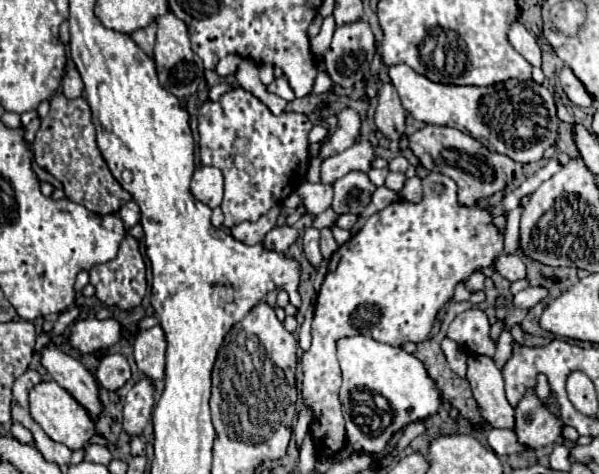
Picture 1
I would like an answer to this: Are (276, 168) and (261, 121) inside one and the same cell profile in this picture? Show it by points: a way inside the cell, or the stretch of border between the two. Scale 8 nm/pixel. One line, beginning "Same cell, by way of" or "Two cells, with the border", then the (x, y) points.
Same cell, by way of (273, 163), (264, 146)

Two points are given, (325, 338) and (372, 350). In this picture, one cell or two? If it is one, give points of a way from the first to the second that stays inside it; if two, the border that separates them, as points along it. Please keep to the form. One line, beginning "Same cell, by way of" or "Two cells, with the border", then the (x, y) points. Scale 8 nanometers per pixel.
Two cells, with the border (345, 426), (345, 419), (343, 418), (339, 400), (343, 379), (337, 358), (337, 342), (344, 337), (367, 335), (380, 343), (403, 348)

